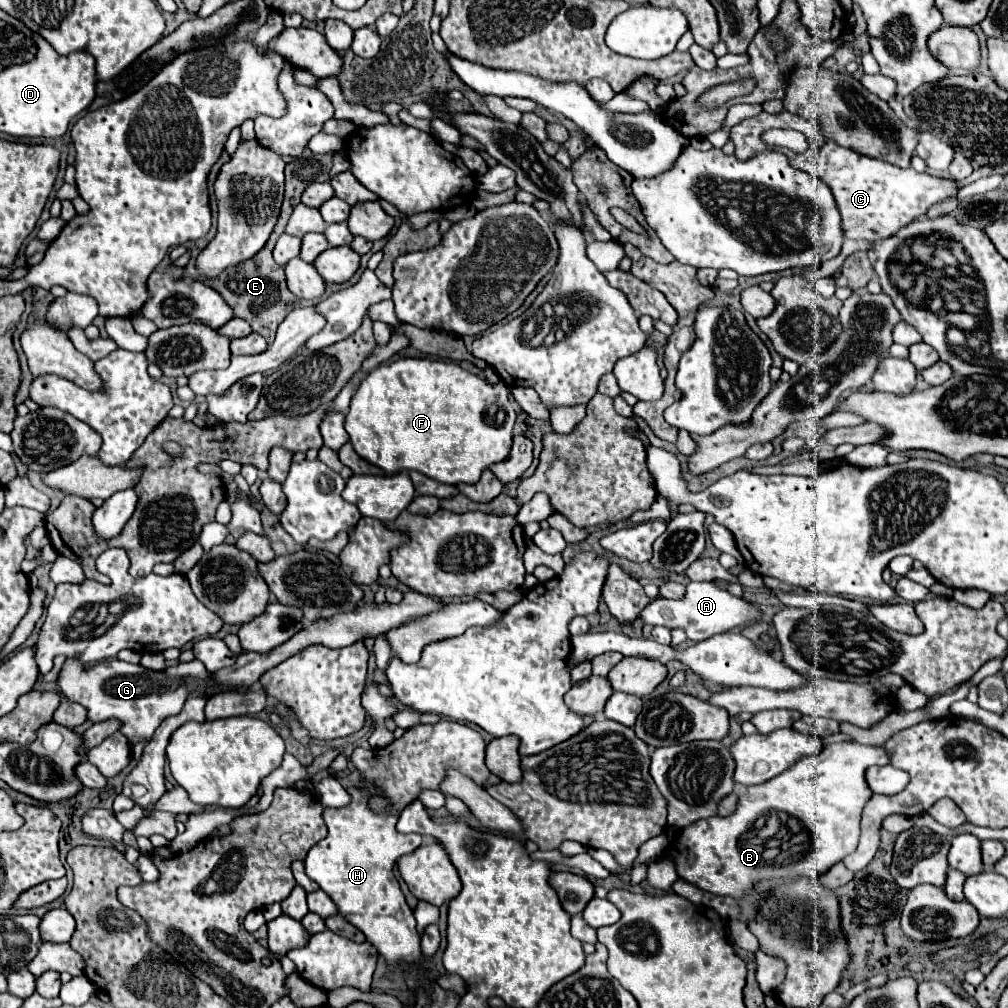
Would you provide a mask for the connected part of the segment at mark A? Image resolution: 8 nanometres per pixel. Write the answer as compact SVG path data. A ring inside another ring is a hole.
M690 582L686 588L686 594L680 600L666 600L666 598L656 598L652 600L642 612L640 620L650 626L666 626L668 630L682 628L690 640L706 640L710 636L722 634L726 630L738 628L738 626L748 626L764 618L764 612L760 606L748 602L746 598L738 598L730 594L728 590L716 586L714 582Z

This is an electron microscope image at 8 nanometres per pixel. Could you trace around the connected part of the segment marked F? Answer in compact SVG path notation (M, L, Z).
M400 358L392 364L382 364L378 366L376 370L372 370L360 384L360 388L356 390L356 394L352 396L352 402L350 402L350 410L346 414L346 432L350 436L350 442L356 450L358 456L362 456L366 462L382 468L384 472L388 474L394 474L394 472L410 472L410 470L416 470L424 476L430 476L432 480L438 480L442 484L460 484L460 482L468 482L468 484L474 484L480 474L496 464L496 462L502 462L506 460L508 452L510 452L510 446L512 446L512 426L514 426L514 420L516 420L516 412L514 408L510 406L508 402L508 396L504 394L504 390L500 390L498 386L494 388L492 384L488 384L482 376L476 376L476 374L470 374L468 370L460 368L458 364L454 362L444 362L444 360L430 360L430 358Z

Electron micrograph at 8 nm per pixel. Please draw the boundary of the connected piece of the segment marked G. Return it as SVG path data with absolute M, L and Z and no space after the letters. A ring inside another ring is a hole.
M66 660L58 678L58 686L64 696L72 702L82 704L88 710L88 718L92 722L112 718L120 720L122 734L132 746L146 746L164 718L178 714L190 694L198 692L206 696L210 684L214 684L212 672L208 672L200 660L180 662L176 666L168 666L162 672L144 668L142 664L128 664L120 660L106 660L92 668L84 668L78 662Z

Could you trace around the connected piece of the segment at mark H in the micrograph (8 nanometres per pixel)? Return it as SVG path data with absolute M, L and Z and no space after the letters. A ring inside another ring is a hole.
M348 790L352 802L348 808L326 808L324 822L328 826L328 836L314 844L304 860L304 870L310 880L314 880L338 906L338 914L352 926L360 928L366 940L378 950L386 960L390 970L398 970L400 964L408 964L418 970L420 978L428 976L430 970L422 966L424 954L420 950L420 936L416 930L416 920L410 906L392 874L394 862L414 852L422 844L420 834L400 834L396 832L398 816L378 816L366 808L362 800L362 790Z

